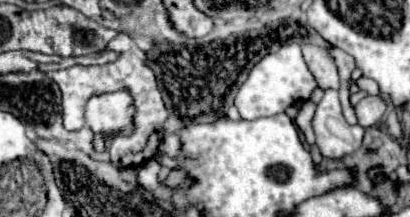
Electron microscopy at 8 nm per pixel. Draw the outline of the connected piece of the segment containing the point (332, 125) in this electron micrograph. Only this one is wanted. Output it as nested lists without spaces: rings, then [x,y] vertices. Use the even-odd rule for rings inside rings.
[[[327,89],[319,101],[317,113],[313,117],[313,129],[321,153],[333,159],[341,159],[343,155],[359,149],[365,133],[363,127],[349,125],[345,121],[335,89]]]

